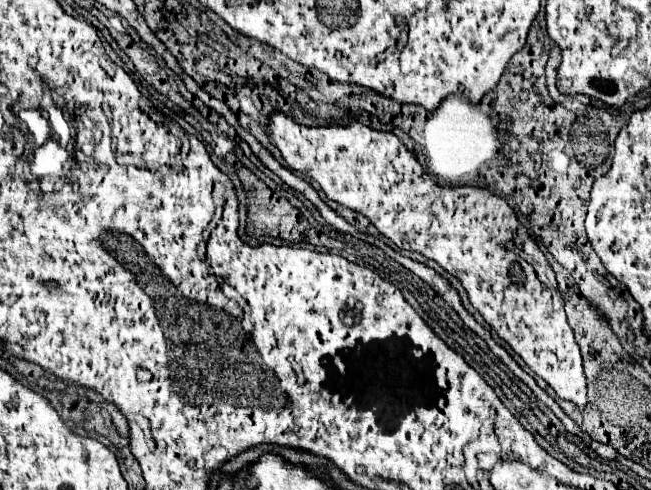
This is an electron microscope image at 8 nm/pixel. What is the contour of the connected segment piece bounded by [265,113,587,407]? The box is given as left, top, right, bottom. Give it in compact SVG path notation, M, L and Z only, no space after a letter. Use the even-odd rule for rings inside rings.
M273 113L265 131L279 147L285 163L293 171L315 179L331 201L365 215L379 229L379 233L399 249L417 251L455 275L463 283L473 307L497 331L497 335L513 347L513 351L529 365L529 369L545 379L555 389L557 397L569 399L579 407L585 405L587 389L581 367L581 353L573 337L573 329L565 319L563 299L557 289L555 273L535 241L533 247L507 247L513 233L517 235L521 223L517 221L515 211L501 197L493 195L489 189L479 187L437 185L429 175L421 175L421 165L393 133L375 131L363 123L305 127L291 121L283 113Z

